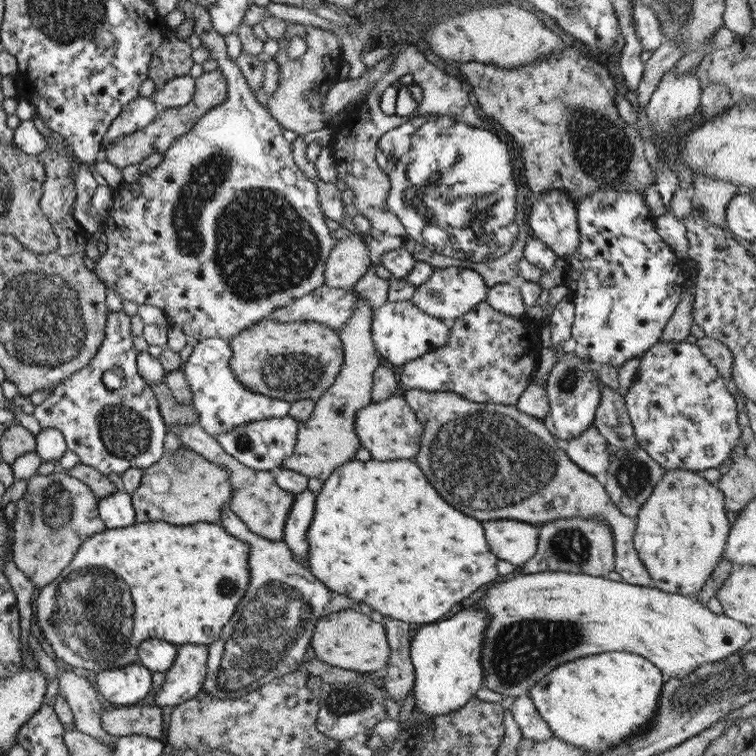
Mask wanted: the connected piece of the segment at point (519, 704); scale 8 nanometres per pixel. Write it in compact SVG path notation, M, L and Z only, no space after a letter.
M515 697L510 707L511 716L517 724L521 738L530 739L532 742L549 741L552 733L546 726L546 722L535 711L529 698Z

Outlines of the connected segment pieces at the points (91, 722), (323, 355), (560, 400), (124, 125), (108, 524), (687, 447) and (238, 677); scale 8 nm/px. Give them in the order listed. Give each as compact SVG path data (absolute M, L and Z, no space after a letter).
M70 670L59 671L56 677L59 679L57 690L65 697L67 705L69 705L69 709L71 709L71 713L73 713L74 727L76 730L90 738L96 739L105 747L114 750L116 738L104 732L101 721L99 721L101 714L104 712L104 708L101 702L99 702L99 694L94 692L91 684L89 684L85 678L77 676L77 673L73 673Z
M266 317L228 340L231 347L229 367L237 381L257 394L291 403L301 399L319 398L333 384L342 362L342 342L329 326L317 322L295 322L278 324Z
M574 353L563 354L561 360L557 360L544 381L548 400L548 427L554 438L563 444L573 438L577 438L581 432L585 432L591 426L597 405L599 405L598 383L595 382L595 365L585 362L583 358Z
M137 95L131 98L109 123L100 142L99 155L102 154L103 148L111 144L117 136L127 136L151 122L159 109L160 107L153 104L153 100L149 97Z
M116 490L109 496L99 498L97 510L99 518L107 529L131 526L135 521L131 498L125 491Z
M655 342L641 355L639 369L630 387L623 392L625 410L635 434L637 445L666 470L701 472L728 462L741 429L737 423L735 399L726 389L725 380L717 373L699 347L681 342Z
M228 506L223 508L218 524L229 535L247 543L249 582L247 582L245 595L240 598L233 616L221 626L219 638L207 645L206 678L201 692L220 700L223 698L236 700L272 679L299 670L306 646L312 637L313 627L321 616L323 608L331 600L333 592L329 592L329 588L315 578L308 568L299 566L295 560L292 560L291 552L282 539L273 542L273 540L265 540L265 538L249 532L249 528L244 526L243 522L228 509Z

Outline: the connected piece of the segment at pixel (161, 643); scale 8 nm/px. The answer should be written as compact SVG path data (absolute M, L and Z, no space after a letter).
M155 637L139 642L137 661L149 671L165 672L171 667L177 646Z

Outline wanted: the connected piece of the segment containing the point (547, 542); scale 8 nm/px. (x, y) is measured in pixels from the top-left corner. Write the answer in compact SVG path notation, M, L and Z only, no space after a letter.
M561 518L540 524L535 554L520 567L523 575L553 572L605 577L614 570L613 534L599 518Z

